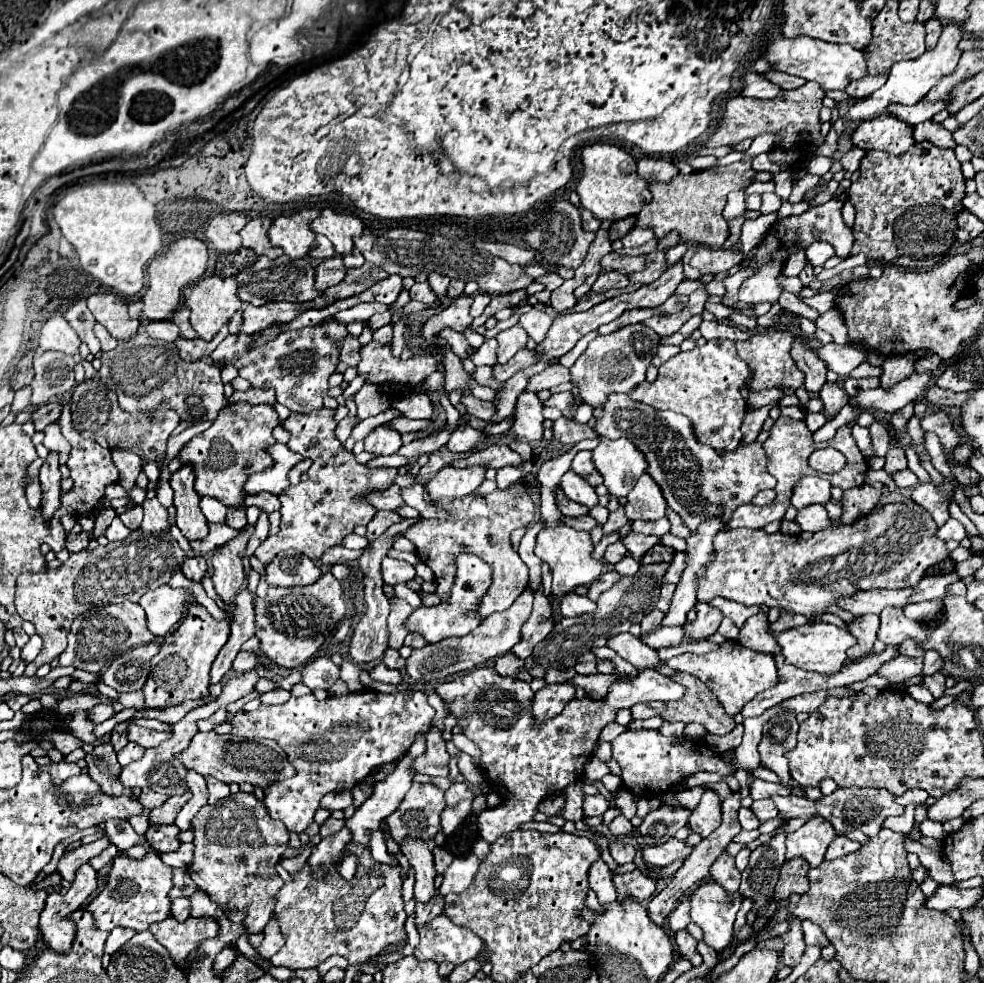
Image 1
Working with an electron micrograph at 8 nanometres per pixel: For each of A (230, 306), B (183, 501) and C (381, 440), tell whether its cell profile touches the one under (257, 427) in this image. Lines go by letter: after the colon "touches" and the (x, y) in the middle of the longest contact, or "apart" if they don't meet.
A: apart
B: touches (194, 479)
C: apart

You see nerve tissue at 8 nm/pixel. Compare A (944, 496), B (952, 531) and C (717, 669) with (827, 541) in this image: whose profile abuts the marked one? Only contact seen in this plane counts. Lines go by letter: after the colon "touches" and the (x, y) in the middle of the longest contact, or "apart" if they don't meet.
A: touches (926, 510)
B: touches (937, 535)
C: apart

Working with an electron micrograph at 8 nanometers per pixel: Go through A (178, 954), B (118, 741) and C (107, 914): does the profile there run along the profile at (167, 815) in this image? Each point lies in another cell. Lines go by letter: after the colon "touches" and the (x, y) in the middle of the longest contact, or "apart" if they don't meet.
A: apart
B: apart
C: apart

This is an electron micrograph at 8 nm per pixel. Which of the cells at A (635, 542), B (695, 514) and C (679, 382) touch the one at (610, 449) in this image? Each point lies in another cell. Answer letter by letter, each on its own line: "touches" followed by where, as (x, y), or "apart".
A: apart
B: touches (633, 445)
C: apart

